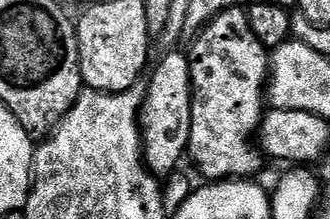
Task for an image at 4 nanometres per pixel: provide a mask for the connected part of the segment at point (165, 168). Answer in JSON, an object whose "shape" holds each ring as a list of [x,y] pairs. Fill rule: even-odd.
{"shape":[[[166,51],[144,85],[140,110],[140,128],[146,168],[159,179],[165,179],[179,168],[188,153],[188,131],[192,117],[190,94],[190,58],[185,52]]]}

